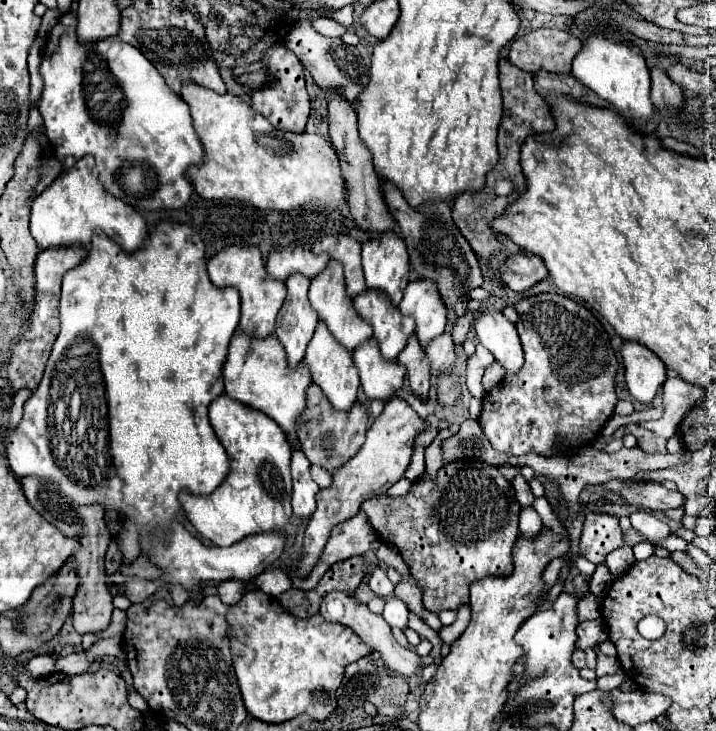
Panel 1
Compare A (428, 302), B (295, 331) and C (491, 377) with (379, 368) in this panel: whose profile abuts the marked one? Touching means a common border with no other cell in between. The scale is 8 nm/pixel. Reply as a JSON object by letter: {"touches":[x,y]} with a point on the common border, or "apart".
{"A":"apart","B":"apart","C":"apart"}

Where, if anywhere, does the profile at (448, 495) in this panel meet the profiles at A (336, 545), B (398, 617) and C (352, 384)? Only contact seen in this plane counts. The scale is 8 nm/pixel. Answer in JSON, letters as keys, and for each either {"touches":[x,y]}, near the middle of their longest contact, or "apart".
{"A":{"touches":[372,525]},"B":"apart","C":"apart"}

